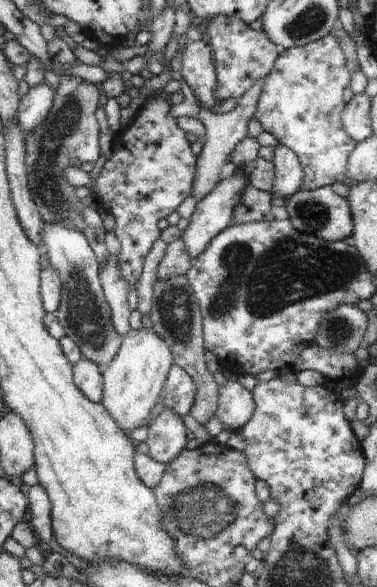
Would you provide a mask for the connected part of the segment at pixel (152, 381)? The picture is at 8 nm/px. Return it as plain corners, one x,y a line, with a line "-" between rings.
130,329
130,332
124,334
124,344
119,355
103,369
105,382
101,403
112,413
116,424
119,424
125,433
129,434
136,428
151,425
150,414
154,406
162,400
163,390
174,364
172,349
153,329

